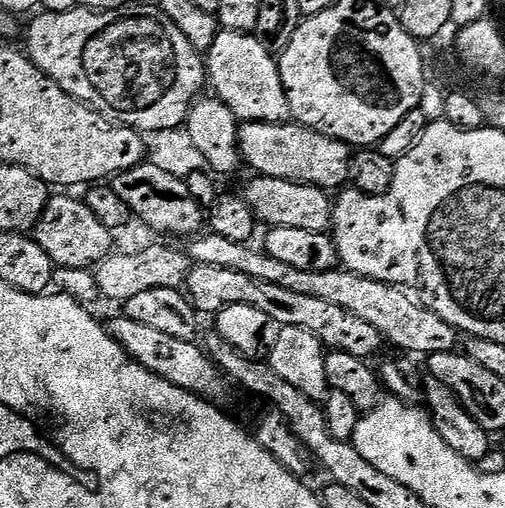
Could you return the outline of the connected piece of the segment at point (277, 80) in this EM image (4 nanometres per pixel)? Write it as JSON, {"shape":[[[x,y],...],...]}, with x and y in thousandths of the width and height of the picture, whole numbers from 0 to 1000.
{"shape":[[[438,57],[408,102],[408,154],[428,175],[426,191],[440,195],[475,240],[558,240],[572,230],[549,116],[519,94],[505,65]]]}

